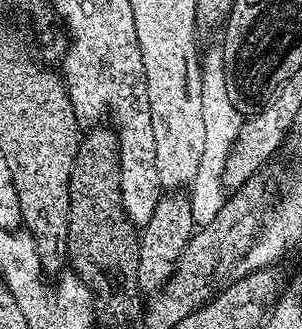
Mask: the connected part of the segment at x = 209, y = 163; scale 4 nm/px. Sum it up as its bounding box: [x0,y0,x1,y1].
[189,50,243,227]

